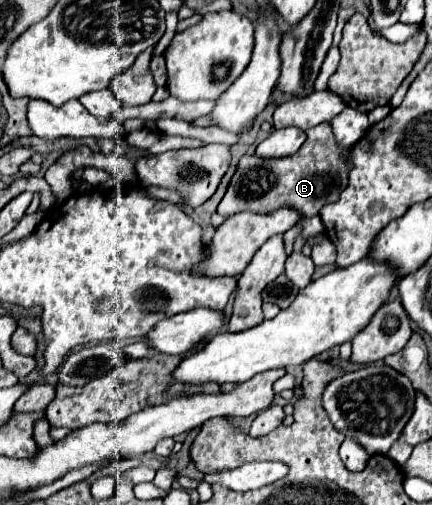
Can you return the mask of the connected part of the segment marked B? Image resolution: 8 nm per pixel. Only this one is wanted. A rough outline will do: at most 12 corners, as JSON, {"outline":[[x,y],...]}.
{"outline":[[329,123],[291,157],[243,155],[217,213],[315,217],[349,179]]}

